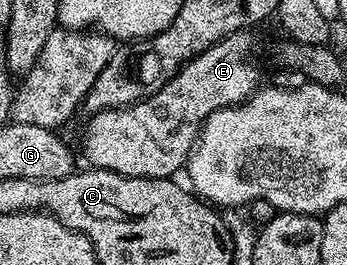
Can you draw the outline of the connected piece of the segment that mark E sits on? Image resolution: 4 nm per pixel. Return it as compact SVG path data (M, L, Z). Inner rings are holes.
M252 31L236 32L201 52L171 77L155 94L138 104L128 104L125 108L102 108L100 112L88 117L89 125L85 128L85 156L94 168L106 168L109 172L124 176L142 176L143 178L176 177L186 167L193 152L205 120L220 108L233 108L249 99L262 83L261 72L252 60Z

